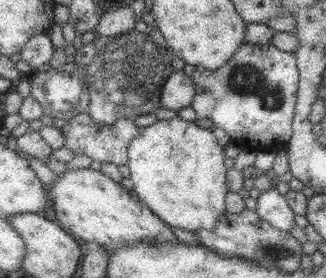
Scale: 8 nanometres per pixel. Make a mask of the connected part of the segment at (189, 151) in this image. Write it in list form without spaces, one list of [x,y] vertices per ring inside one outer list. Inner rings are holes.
[[[174,117],[170,120],[156,119],[154,124],[141,129],[128,147],[128,162],[133,182],[133,192],[158,218],[168,226],[196,232],[198,229],[216,228],[220,217],[227,213],[227,169],[224,166],[225,152],[220,146],[213,128],[204,129],[196,123]]]

